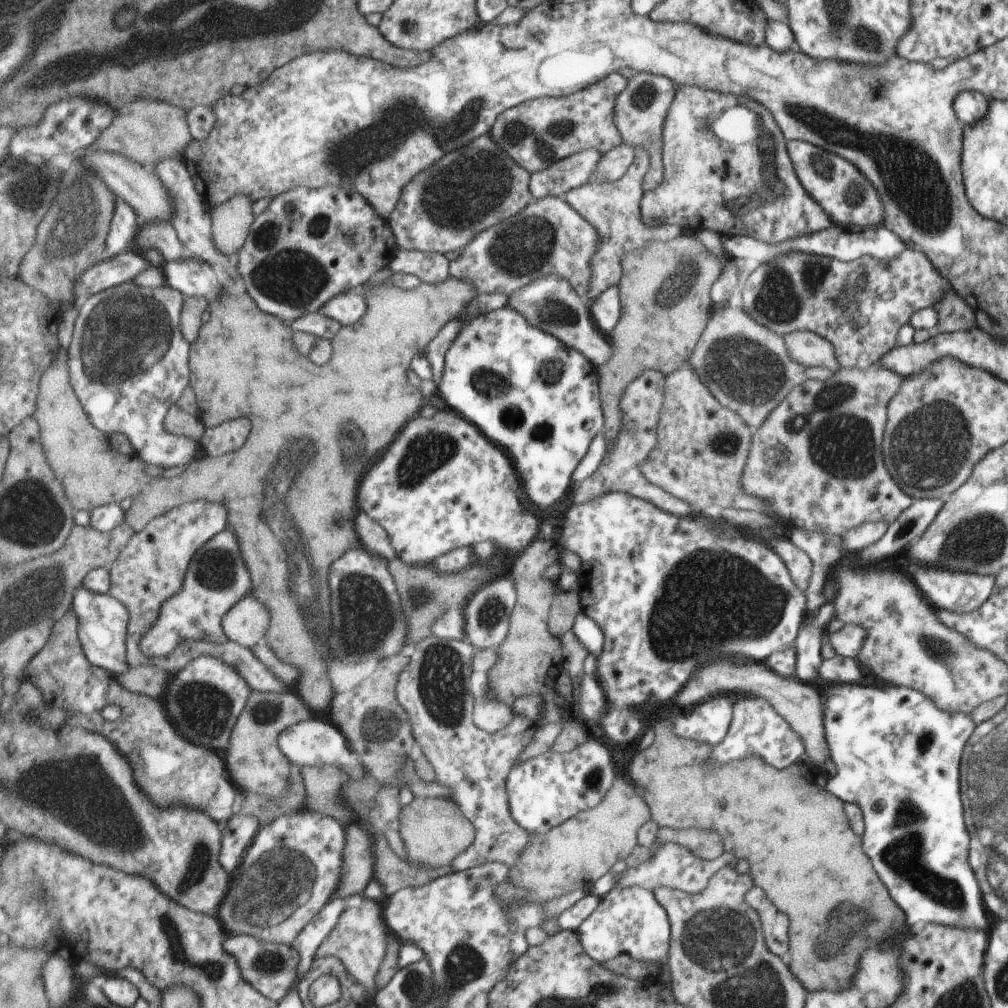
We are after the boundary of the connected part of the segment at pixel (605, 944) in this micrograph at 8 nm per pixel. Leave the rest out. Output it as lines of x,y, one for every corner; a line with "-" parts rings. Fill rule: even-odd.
615,887
601,898
598,909
578,928
584,951
596,961
613,960
627,954
634,961
653,963
660,967
655,980
669,982
668,942
670,926
666,912
643,887

